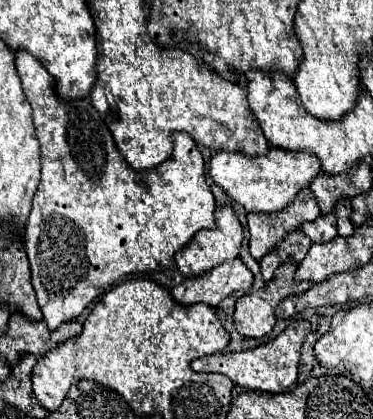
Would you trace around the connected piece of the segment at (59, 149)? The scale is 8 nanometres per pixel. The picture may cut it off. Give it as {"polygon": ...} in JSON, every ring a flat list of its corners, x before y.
{"polygon":[[16,51,16,69,20,73,20,79,22,79,22,87,24,87,24,93,34,109,34,127,36,127,36,137,40,141,40,147,42,147,42,177,40,177,40,185,36,189,36,195,32,199,32,211,30,211,30,217,28,217,28,223,26,223,26,229,24,229,24,247,26,247,26,253,28,253,28,259,30,259,30,269,32,269,32,285,36,289,36,297,38,297,38,305,44,313,44,321,50,325,50,329,54,331,60,323,64,321,72,321,76,319,84,307,90,303,90,301,96,301,98,297,102,297,112,285,116,285,118,281,122,281,124,277,128,275,134,275,134,273,144,273,144,271,160,271,160,269,166,269,172,265,174,261,174,253,178,249,182,249,184,245,190,243,190,239,200,231,200,229,214,229,214,211,216,211,216,205,214,205,214,195,206,183,206,173,204,173,204,159,202,159,202,153,198,149,198,145,194,143,194,139,188,135,188,133,174,133,172,141,174,141,174,151,172,155,156,165,154,169,150,171,136,171,132,169,126,159,122,157,122,153,118,151,116,143,114,143,114,137,112,133,108,131,108,127,104,125,100,113,94,109,92,101,88,97,84,99,70,99,70,101,64,101,58,97,56,93,56,83,54,83,54,77,42,67,42,63,38,63,36,57,32,57,28,51]]}

